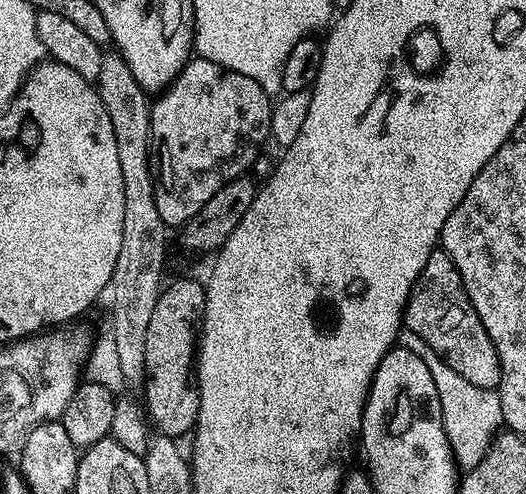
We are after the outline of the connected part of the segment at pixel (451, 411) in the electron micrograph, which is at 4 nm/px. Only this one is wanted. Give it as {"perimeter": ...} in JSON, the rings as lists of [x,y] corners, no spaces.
{"perimeter":[[[403,327],[399,331],[397,343],[401,347],[412,350],[412,354],[424,358],[424,366],[428,366],[428,371],[432,373],[432,382],[436,382],[436,394],[440,398],[444,434],[450,443],[454,463],[463,473],[471,472],[480,462],[480,458],[484,458],[494,437],[503,427],[502,407],[497,391],[492,388],[472,386],[472,382],[460,378],[460,374],[456,374],[452,366],[445,364],[436,354],[436,350],[432,350],[432,346],[428,346],[428,342],[420,338],[420,334],[412,334],[412,330]]]}

